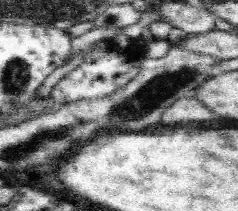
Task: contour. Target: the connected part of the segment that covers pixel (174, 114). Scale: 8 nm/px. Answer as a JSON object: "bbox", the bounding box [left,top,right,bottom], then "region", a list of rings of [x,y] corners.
{"bbox":[160,96,217,124],"region":[[[195,96],[184,97],[171,104],[161,116],[160,124],[192,124],[217,122],[217,116]]]}

